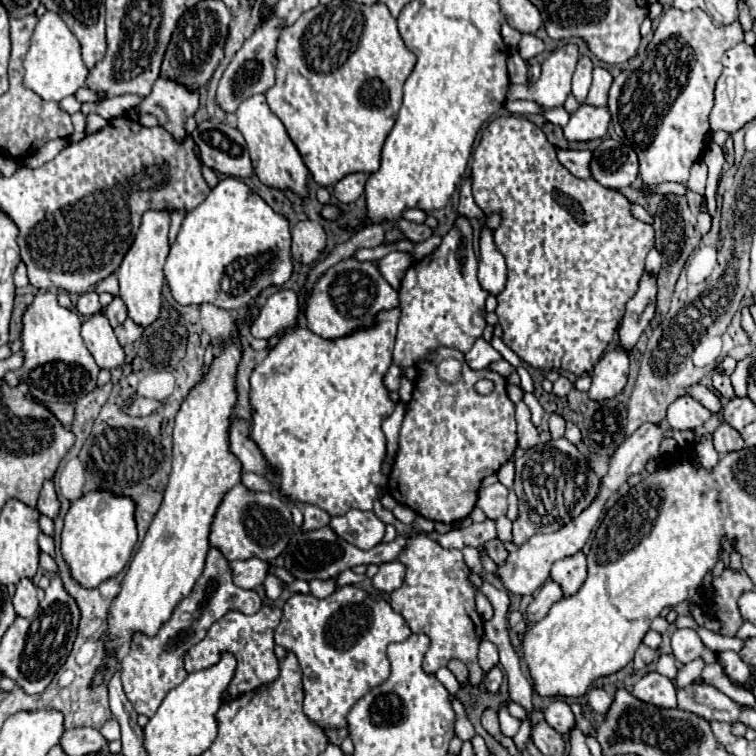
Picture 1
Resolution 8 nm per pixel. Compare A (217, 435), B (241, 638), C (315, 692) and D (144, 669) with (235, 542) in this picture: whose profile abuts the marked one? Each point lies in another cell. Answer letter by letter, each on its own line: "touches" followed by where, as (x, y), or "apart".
A: touches (217, 510)
B: apart
C: apart
D: touches (221, 551)

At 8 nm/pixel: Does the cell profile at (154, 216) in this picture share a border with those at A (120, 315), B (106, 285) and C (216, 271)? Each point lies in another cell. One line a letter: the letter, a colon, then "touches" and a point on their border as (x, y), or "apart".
A: touches (124, 304)
B: touches (118, 283)
C: touches (164, 265)

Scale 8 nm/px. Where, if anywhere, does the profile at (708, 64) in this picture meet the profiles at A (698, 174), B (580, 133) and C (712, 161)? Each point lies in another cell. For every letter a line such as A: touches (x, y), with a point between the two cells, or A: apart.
A: touches (690, 169)
B: touches (610, 117)
C: touches (706, 149)

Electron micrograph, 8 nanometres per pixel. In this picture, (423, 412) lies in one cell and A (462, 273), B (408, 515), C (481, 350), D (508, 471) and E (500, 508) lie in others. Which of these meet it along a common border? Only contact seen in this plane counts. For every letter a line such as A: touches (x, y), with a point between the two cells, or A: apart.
A: touches (439, 348)
B: touches (409, 507)
C: touches (470, 367)
D: touches (502, 465)
E: touches (477, 496)

